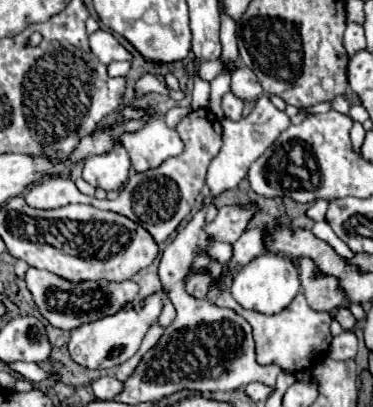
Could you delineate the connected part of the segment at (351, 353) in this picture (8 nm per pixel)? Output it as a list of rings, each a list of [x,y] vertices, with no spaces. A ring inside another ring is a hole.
[[[343,332],[331,340],[327,356],[333,360],[351,360],[357,354],[357,336],[353,332]]]

